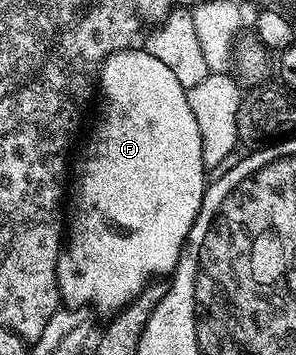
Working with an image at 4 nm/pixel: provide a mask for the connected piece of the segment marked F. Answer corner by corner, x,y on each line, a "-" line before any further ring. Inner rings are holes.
138,46
125,48
123,52
113,52
102,63
100,96
106,99
106,109
103,110
102,121
99,122
98,129
94,132
94,141
86,148
82,169
79,170
75,180
73,177
74,209
71,212
69,209
68,239
65,241
62,251
58,253
58,291
61,299
67,305
89,304
95,309
116,310
133,300
151,278
160,278
164,272
170,274
177,268
178,259
182,257
182,246
192,230
194,219
202,205
202,196
208,187
208,172
202,164
200,130
197,129
196,118
193,117
192,110
189,109
186,91
187,89
180,86
180,82
176,82
176,74
172,74
172,70
168,70
168,66
164,66
164,62
160,62
160,58
152,58
150,52

